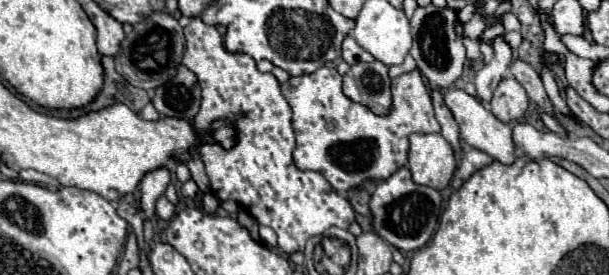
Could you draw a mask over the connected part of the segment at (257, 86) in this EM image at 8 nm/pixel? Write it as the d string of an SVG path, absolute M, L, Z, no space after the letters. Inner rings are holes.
M193 18L191 24L185 28L185 54L183 54L183 66L187 66L199 80L203 102L199 114L193 118L193 126L197 132L209 130L213 120L225 120L231 122L237 128L237 146L231 150L223 150L217 144L203 144L199 148L201 160L205 164L205 172L211 182L211 190L219 200L235 200L241 206L253 214L253 218L259 224L265 224L275 230L277 244L285 254L303 252L307 238L321 236L327 228L339 226L349 228L349 224L355 220L355 212L347 198L339 196L331 184L323 178L319 172L301 172L295 168L291 152L295 148L295 134L291 128L291 106L283 98L279 90L279 82L271 72L259 72L255 66L255 60L247 54L231 54L223 46L223 38L215 26L203 24L201 18Z

